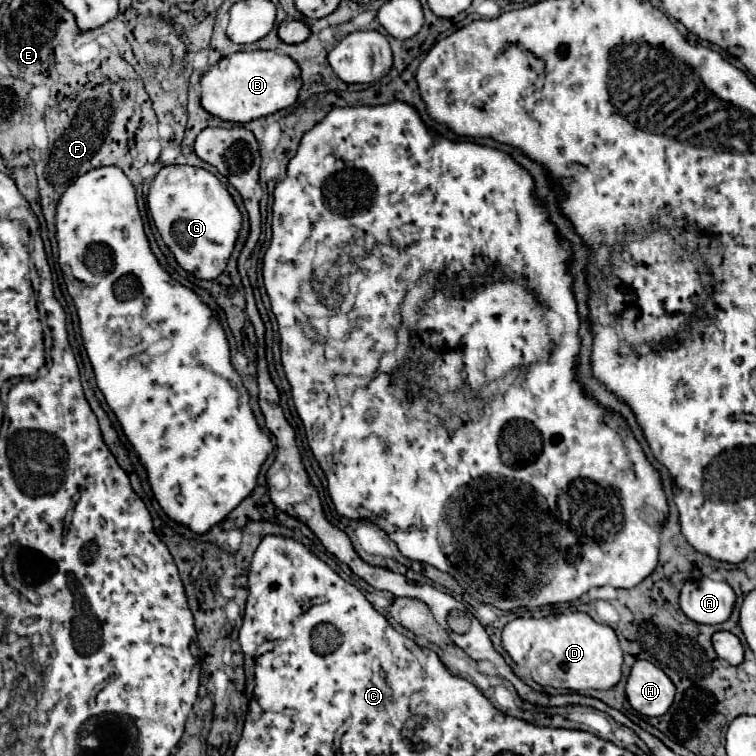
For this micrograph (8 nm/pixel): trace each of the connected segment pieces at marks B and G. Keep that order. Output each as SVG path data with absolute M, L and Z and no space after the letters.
M271 50L235 52L221 58L201 78L201 104L203 108L227 122L247 124L255 118L275 114L295 104L301 90L301 72L295 60Z
M165 166L151 182L147 204L159 234L183 270L203 280L213 280L225 270L243 214L217 176L195 166Z

